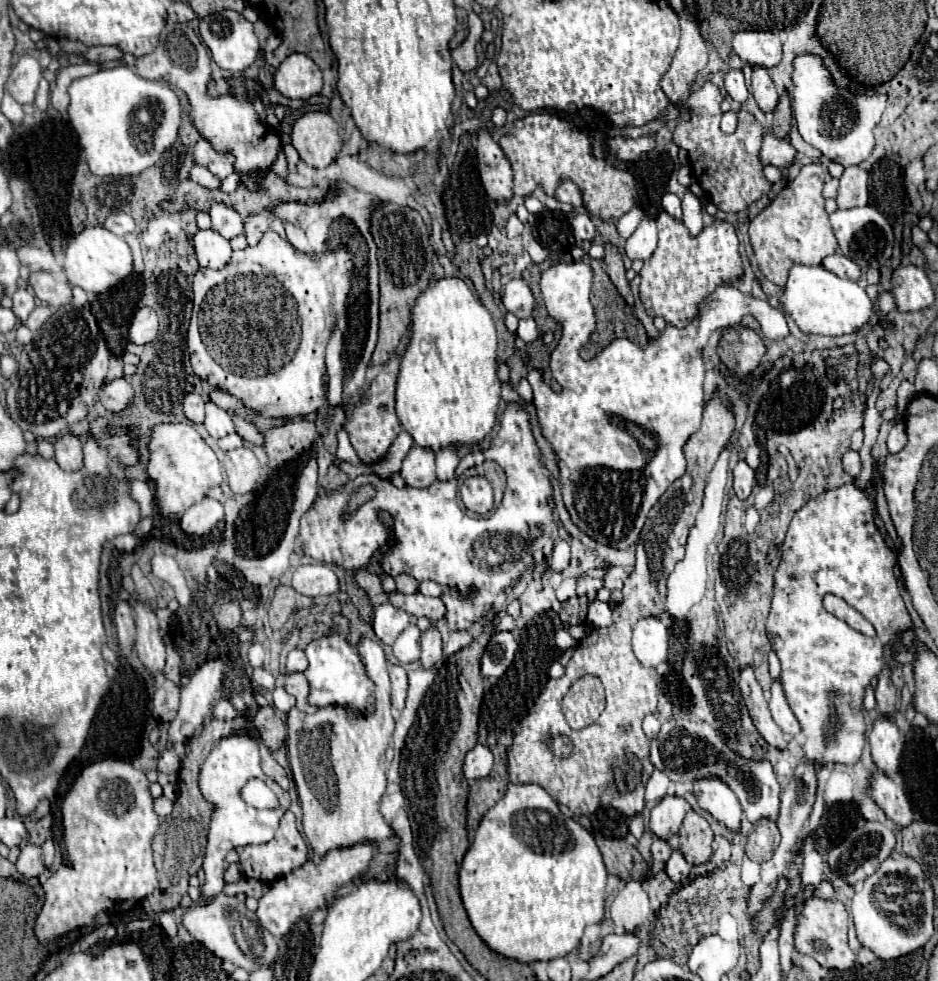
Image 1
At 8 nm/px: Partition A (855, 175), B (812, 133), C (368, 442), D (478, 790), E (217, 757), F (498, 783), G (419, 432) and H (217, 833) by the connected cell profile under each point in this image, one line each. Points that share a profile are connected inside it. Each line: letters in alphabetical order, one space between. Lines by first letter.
A
B
C
D F
E H
G

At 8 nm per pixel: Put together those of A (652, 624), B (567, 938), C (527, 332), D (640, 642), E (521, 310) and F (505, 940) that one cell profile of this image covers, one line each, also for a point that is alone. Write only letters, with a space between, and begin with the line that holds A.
A D
B F
C
E

